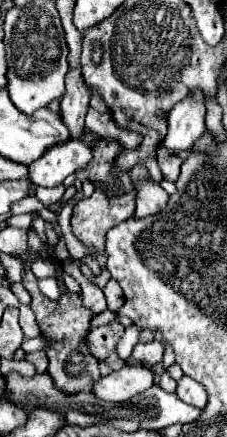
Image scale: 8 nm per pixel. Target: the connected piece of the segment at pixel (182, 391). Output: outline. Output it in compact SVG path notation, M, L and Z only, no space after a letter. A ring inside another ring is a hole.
M182 376L178 380L178 388L176 388L176 396L196 408L204 408L206 406L206 390L202 388L202 384L198 384L196 380L190 380L188 376Z

